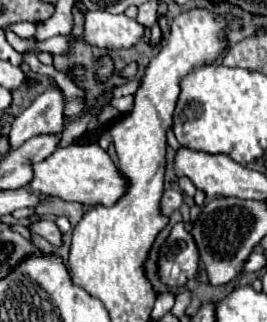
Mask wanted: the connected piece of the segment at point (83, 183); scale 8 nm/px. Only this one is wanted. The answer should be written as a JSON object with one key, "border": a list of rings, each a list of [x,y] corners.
{"border":[[[99,144],[85,146],[67,146],[55,150],[47,160],[35,164],[35,176],[31,188],[37,194],[61,198],[65,202],[79,202],[85,206],[113,206],[127,190],[129,180],[117,170],[109,154]]]}

